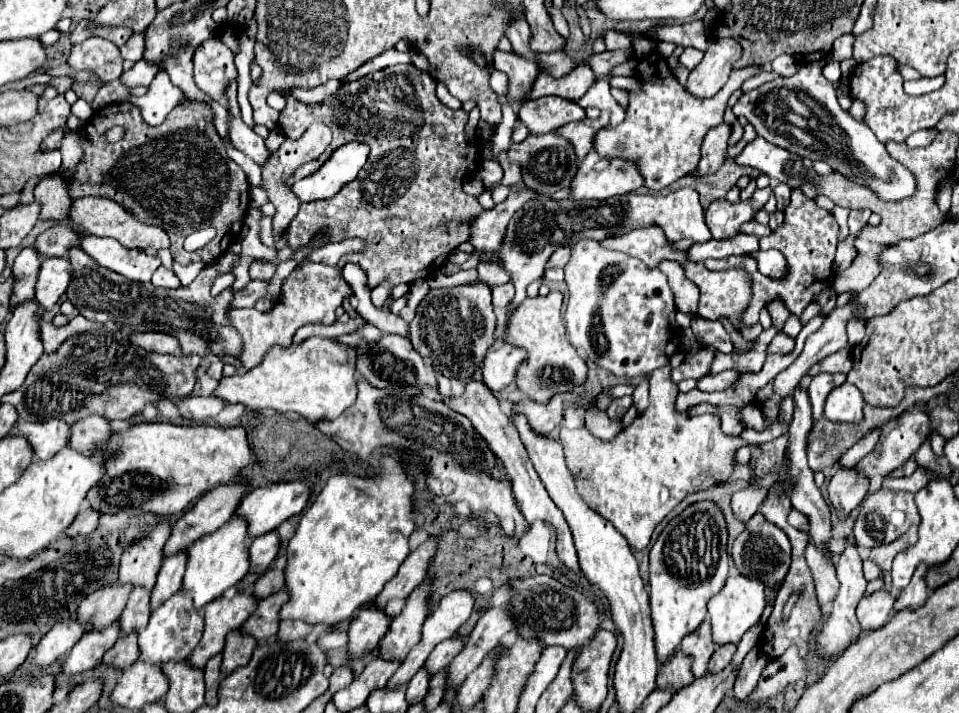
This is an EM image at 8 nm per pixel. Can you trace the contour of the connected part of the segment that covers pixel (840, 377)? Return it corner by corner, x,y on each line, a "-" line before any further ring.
816,374
808,386
808,396
812,402
814,420
820,420
824,416
824,398
840,384
846,382
846,374

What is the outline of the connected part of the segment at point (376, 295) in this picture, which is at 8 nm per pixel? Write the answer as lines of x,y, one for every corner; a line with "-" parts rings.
382,282
376,290
372,290
372,302
376,308
380,308
384,302
386,302
386,296
392,292
392,284
390,282

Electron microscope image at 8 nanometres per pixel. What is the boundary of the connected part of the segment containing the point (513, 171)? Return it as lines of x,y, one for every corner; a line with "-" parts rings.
506,154
498,156
497,160
504,168
504,178
500,184
522,184
522,174
520,174
520,166
514,162
508,162

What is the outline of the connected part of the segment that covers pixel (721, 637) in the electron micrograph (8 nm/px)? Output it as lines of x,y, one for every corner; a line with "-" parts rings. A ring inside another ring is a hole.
744,574
728,576
726,586
710,598
708,602
708,620
712,624
712,638
716,644
728,644
742,638
742,634
760,620
762,612
766,608
766,584
762,578
748,578

